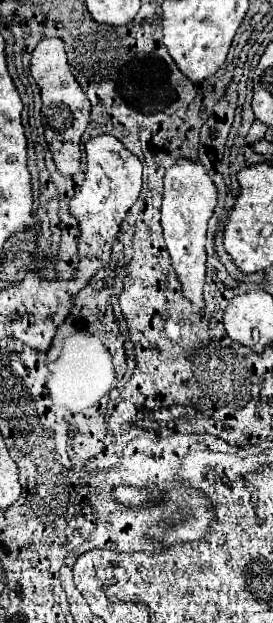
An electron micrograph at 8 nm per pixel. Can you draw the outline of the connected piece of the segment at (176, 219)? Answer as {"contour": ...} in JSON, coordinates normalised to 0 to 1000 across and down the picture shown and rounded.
{"contour":[[[659,255],[608,274],[601,284],[601,323],[593,323],[593,368],[608,400],[630,416],[630,429],[667,457],[667,474],[711,490],[725,506],[747,506],[747,419],[755,419],[755,358],[791,332],[791,300],[755,281],[747,265],[718,258]]]}

